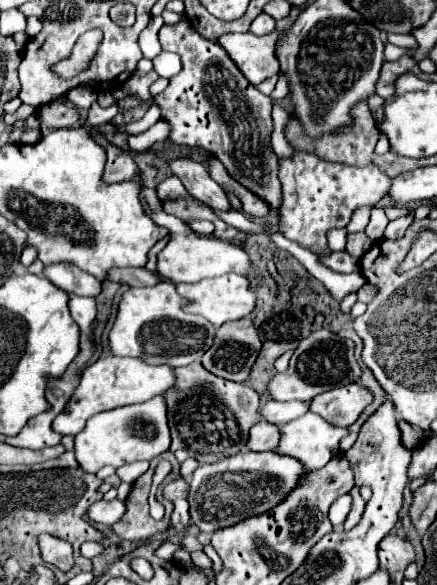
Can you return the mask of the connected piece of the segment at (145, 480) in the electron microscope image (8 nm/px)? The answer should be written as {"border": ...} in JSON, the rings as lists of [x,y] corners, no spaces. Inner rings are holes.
{"border":[[[157,459],[151,461],[151,467],[145,475],[141,475],[139,481],[133,483],[133,491],[127,497],[127,513],[123,515],[123,519],[119,523],[115,523],[111,529],[127,541],[143,541],[149,539],[157,533],[163,533],[169,529],[169,521],[171,521],[171,513],[173,513],[173,503],[167,501],[167,513],[161,521],[155,521],[149,515],[149,505],[147,505],[147,495],[151,489],[151,477],[153,477],[153,469],[157,465]]]}

